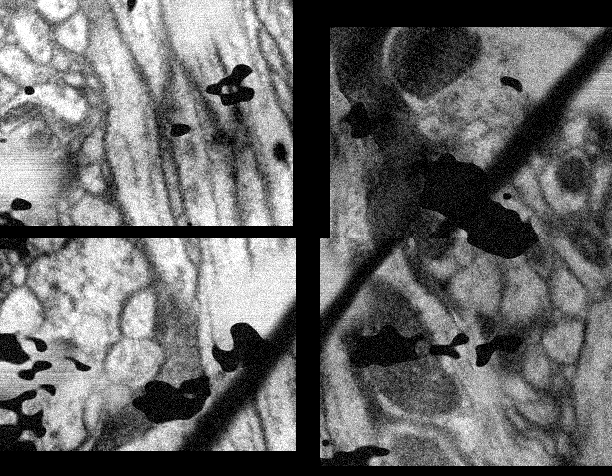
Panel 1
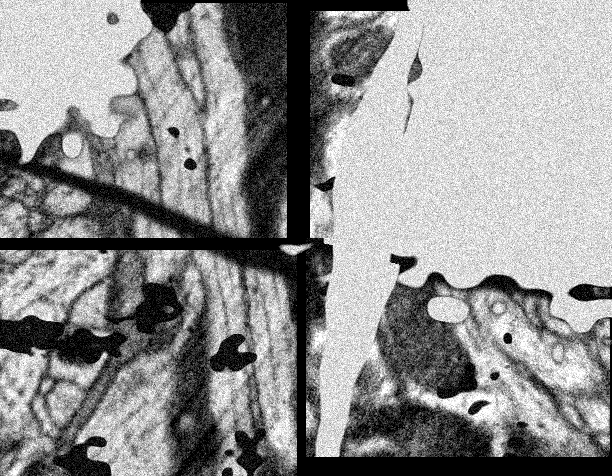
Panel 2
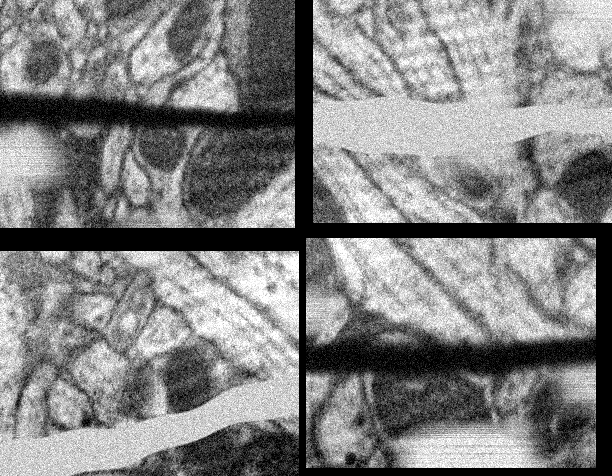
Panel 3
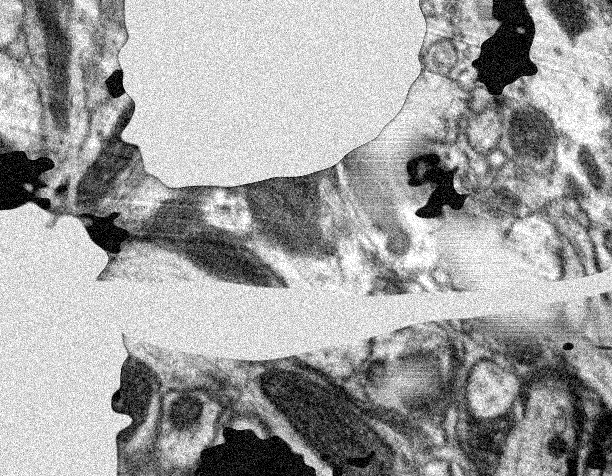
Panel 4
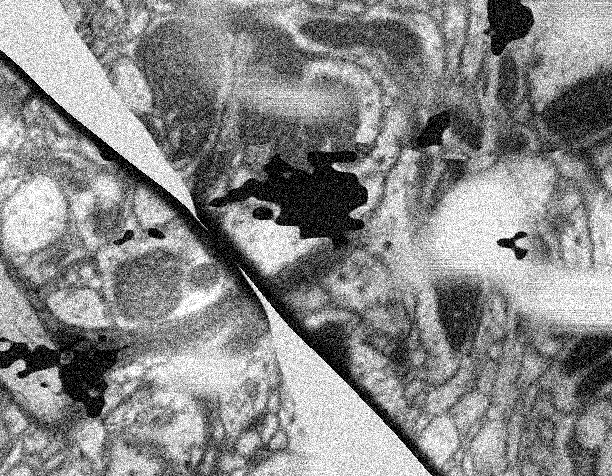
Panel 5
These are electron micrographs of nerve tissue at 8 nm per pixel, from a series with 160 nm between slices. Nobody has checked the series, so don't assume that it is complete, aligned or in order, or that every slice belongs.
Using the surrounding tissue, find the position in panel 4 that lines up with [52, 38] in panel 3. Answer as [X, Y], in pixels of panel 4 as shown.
[523, 211]

